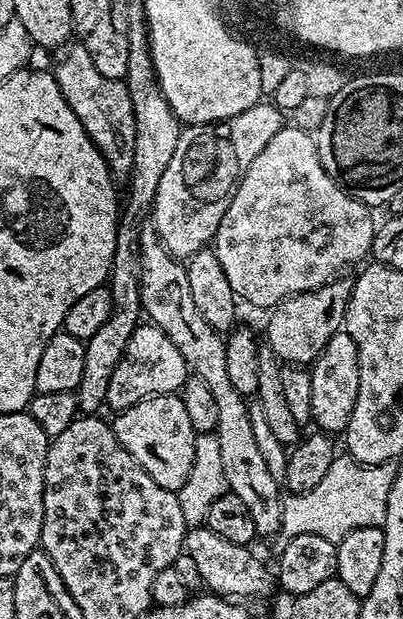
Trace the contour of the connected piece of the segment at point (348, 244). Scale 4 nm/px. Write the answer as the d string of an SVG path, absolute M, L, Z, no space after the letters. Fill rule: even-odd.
M286 125L274 135L264 150L250 163L246 175L238 183L226 215L214 238L214 248L232 292L241 302L249 301L263 311L306 291L327 285L355 261L363 262L372 252L377 226L372 225L373 210L352 197L322 167L316 154L315 136Z

